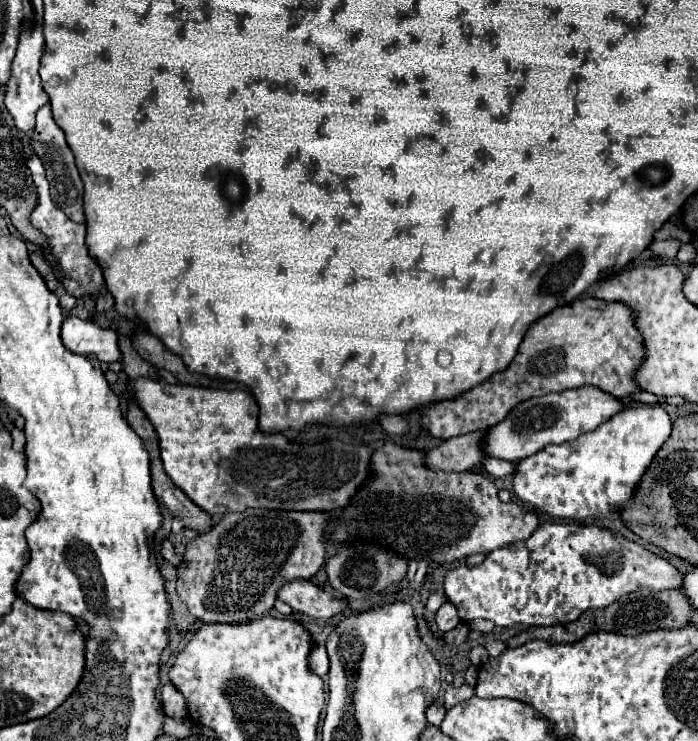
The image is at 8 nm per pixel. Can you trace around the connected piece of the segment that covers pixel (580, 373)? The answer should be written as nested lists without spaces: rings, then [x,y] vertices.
[[[586,295],[538,319],[528,329],[518,355],[508,369],[496,373],[490,381],[474,387],[458,399],[424,407],[424,425],[434,437],[450,439],[478,429],[488,429],[504,421],[512,407],[526,399],[582,385],[594,385],[620,399],[630,399],[636,391],[640,391],[636,371],[644,359],[646,345],[640,329],[636,327],[636,313],[632,307]]]

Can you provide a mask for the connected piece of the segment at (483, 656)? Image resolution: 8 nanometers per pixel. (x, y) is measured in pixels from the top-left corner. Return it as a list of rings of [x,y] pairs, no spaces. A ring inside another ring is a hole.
[[[476,645],[472,651],[470,651],[470,657],[468,657],[474,665],[484,665],[488,659],[490,659],[490,653],[482,647],[482,645]]]

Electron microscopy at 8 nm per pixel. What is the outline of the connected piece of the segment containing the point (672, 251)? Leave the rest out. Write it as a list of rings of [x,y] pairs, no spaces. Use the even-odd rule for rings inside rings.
[[[666,239],[666,241],[656,241],[650,247],[658,257],[668,257],[668,259],[676,259],[676,253],[680,249],[680,241],[676,239]]]

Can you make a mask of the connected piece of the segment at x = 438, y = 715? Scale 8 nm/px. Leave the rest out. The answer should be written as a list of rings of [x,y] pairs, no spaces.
[[[434,703],[434,705],[428,707],[428,723],[430,723],[430,725],[440,725],[442,719],[444,719],[444,715],[446,715],[444,705]]]

